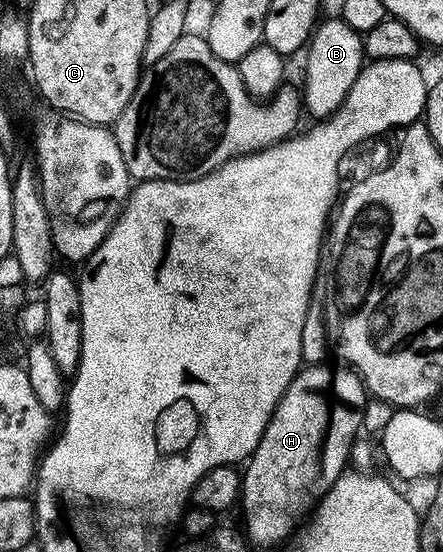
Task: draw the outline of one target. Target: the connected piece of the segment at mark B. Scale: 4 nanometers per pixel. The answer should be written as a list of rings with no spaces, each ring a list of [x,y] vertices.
[[[334,17],[321,24],[315,31],[310,46],[305,52],[306,87],[304,86],[304,111],[314,121],[325,121],[333,117],[342,108],[348,93],[352,93],[352,85],[360,77],[367,62],[366,45],[363,36],[356,33],[341,18]]]

